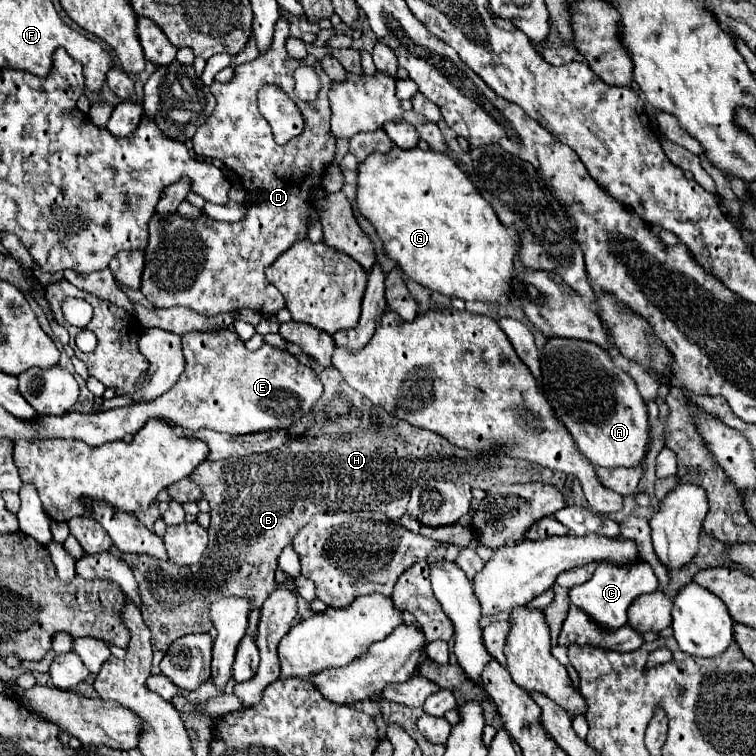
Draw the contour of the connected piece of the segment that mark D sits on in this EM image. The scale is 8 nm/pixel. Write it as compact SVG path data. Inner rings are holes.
M280 19L276 23L274 43L268 53L256 57L250 63L242 63L242 65L234 67L234 77L228 83L214 81L210 85L210 91L216 97L216 109L208 117L208 121L204 125L200 125L200 129L196 131L196 137L192 139L194 153L224 161L226 167L240 177L240 181L246 189L246 199L244 199L246 217L236 223L220 223L220 221L210 219L206 213L202 213L202 217L198 217L196 221L186 219L178 213L172 213L166 217L158 217L158 213L156 213L152 217L152 221L148 223L150 237L148 237L148 247L144 249L146 263L144 263L144 271L142 271L140 291L156 309L184 305L202 315L216 315L222 311L238 311L238 309L252 309L252 311L258 311L264 315L276 315L280 309L286 307L286 299L266 279L264 269L268 265L272 265L280 253L290 249L290 245L294 245L300 239L306 239L308 223L312 219L320 219L320 213L316 211L316 207L314 207L314 211L310 211L310 205L314 203L312 189L322 187L322 173L334 161L334 155L336 155L336 139L330 133L330 103L328 103L328 91L332 87L332 79L324 73L324 69L316 57L308 55L304 61L292 59L286 53L288 35L290 35L288 23L284 19ZM300 65L312 65L322 81L318 103L304 103L292 93L292 73ZM268 83L278 85L284 93L288 93L290 99L296 99L296 105L300 107L304 121L306 121L304 133L300 133L300 137L294 137L292 141L288 141L284 145L278 145L274 141L268 121L262 119L262 115L258 111L258 89L260 89L260 85L268 85Z

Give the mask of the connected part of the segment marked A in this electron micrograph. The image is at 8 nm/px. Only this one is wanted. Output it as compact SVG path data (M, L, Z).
M548 339L542 355L542 387L556 417L594 467L642 467L650 449L648 411L636 383L598 345L576 339Z

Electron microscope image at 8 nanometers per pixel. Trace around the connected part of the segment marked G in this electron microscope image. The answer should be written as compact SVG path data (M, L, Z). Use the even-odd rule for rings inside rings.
M392 147L388 155L382 155L382 153L374 153L372 157L368 157L368 161L364 161L360 167L358 167L358 209L362 211L362 215L366 215L372 225L376 227L378 231L378 237L382 239L384 243L384 249L386 253L398 261L398 267L406 273L408 279L432 289L432 291L438 291L446 297L458 297L462 301L484 301L484 303L496 303L496 305L508 305L510 303L510 295L512 295L512 279L514 279L514 273L516 273L516 267L514 267L514 261L518 259L518 251L520 251L520 237L516 237L518 233L514 229L508 229L500 223L498 215L494 213L492 205L478 193L478 189L474 187L474 183L470 181L470 177L446 155L446 153L438 153L438 151L422 151L422 149L412 149L412 151L406 151L406 149L400 149L400 147Z

